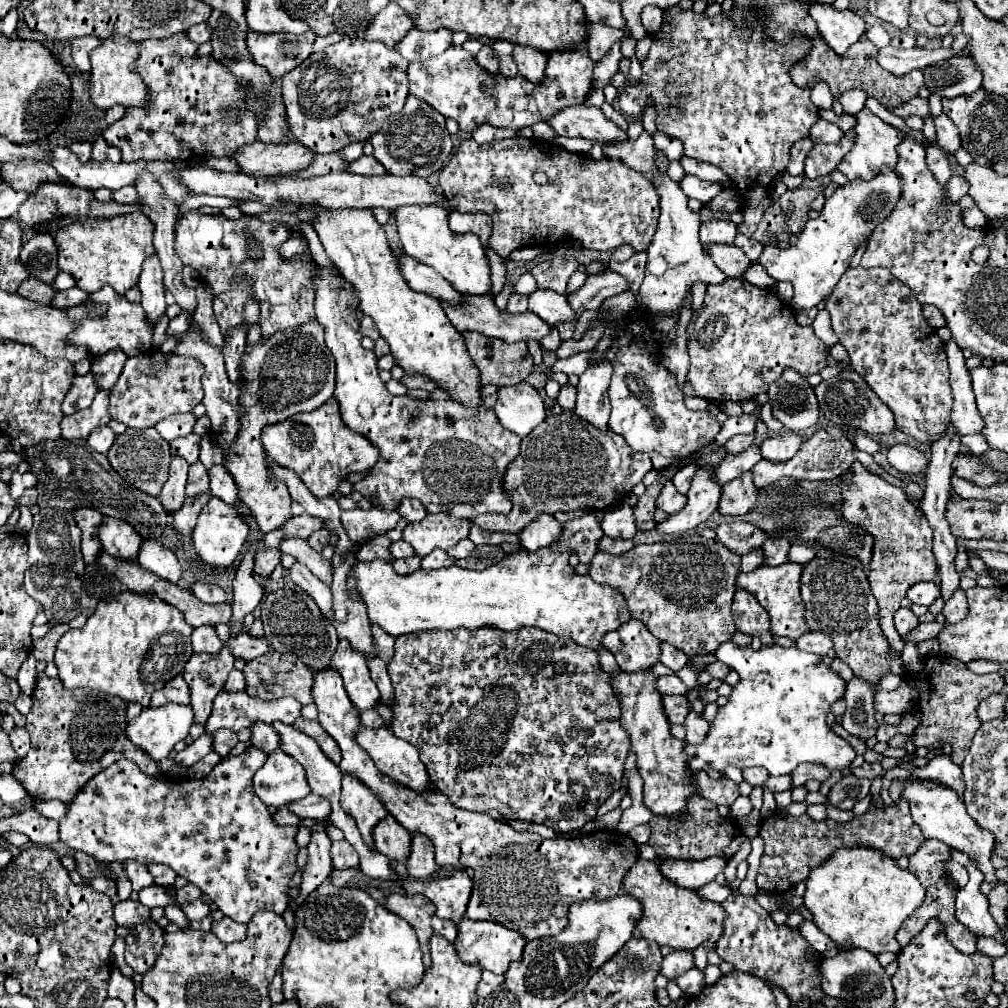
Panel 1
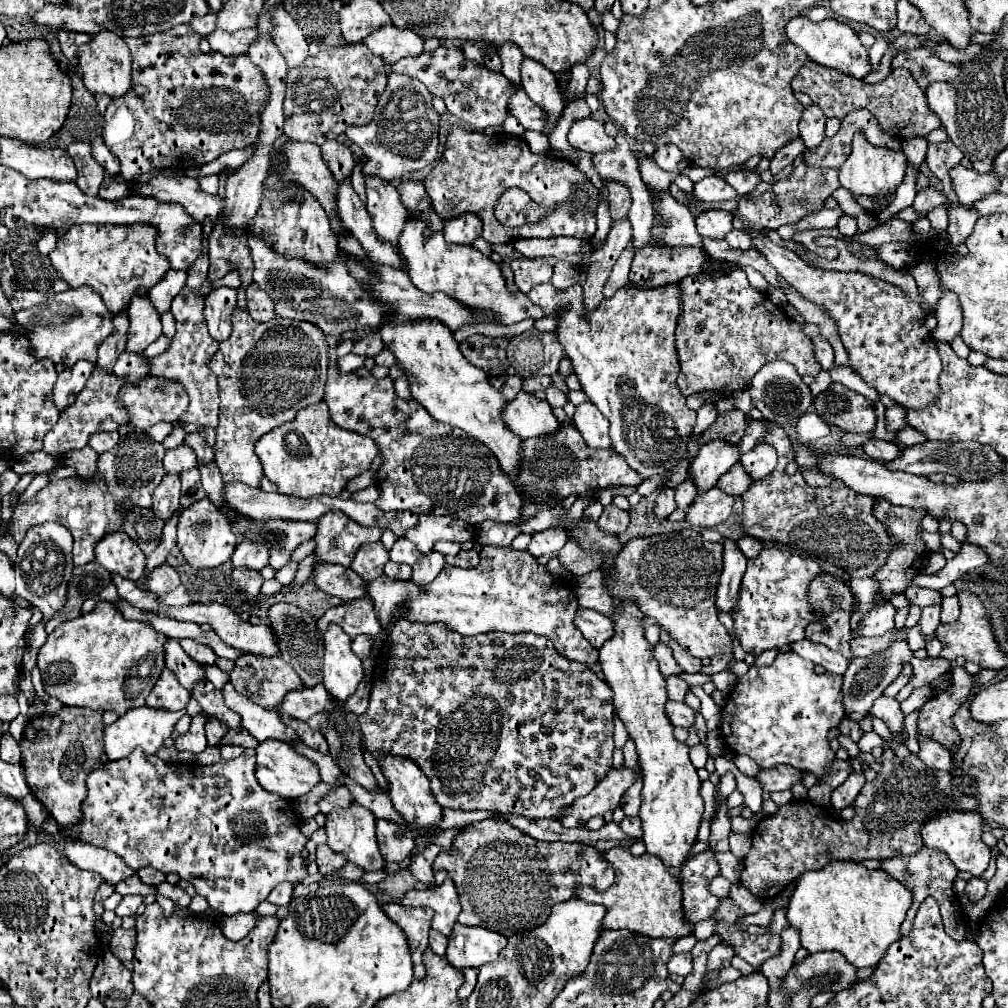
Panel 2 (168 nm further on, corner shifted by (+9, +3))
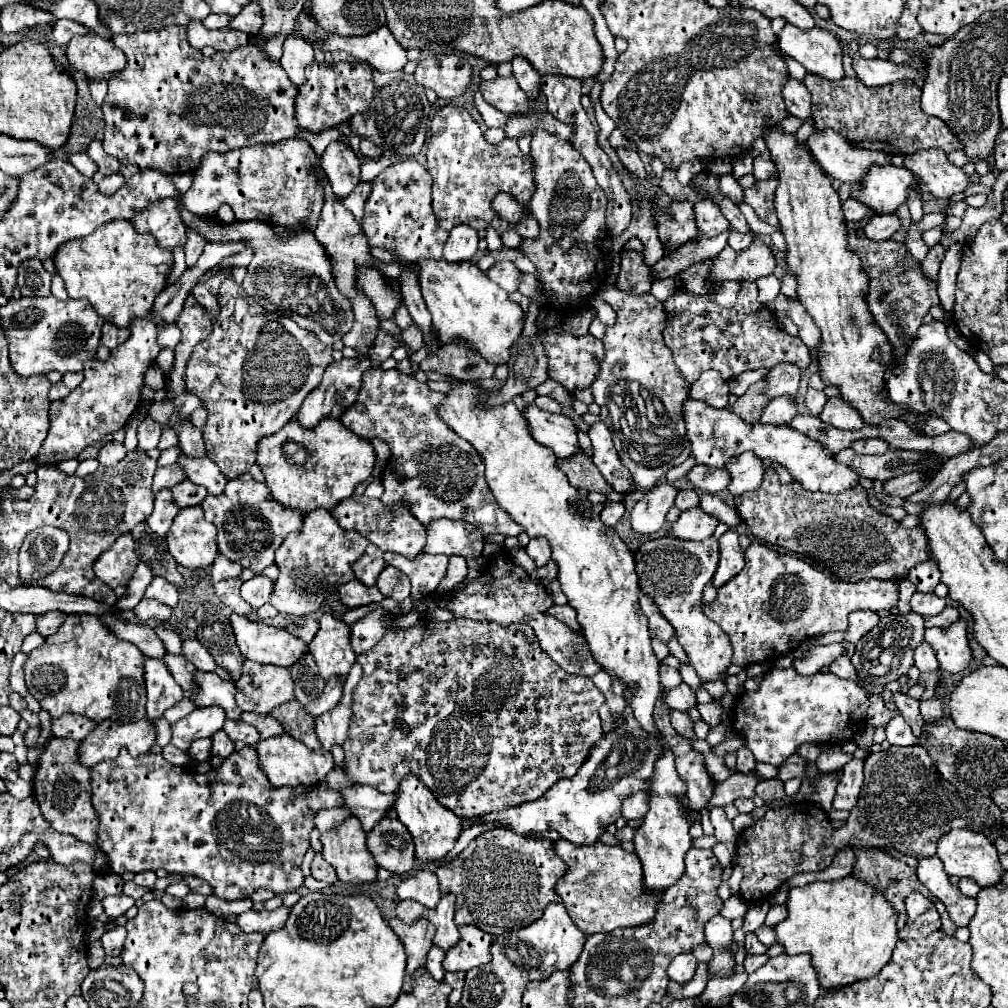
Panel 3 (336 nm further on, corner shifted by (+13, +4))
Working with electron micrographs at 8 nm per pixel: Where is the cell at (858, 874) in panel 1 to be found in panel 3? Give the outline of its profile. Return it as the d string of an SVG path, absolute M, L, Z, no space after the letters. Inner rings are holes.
M847 875L835 881L815 881L803 887L793 887L787 897L787 919L775 927L777 941L785 947L787 955L811 953L813 967L819 973L819 983L825 989L851 985L859 979L873 977L881 971L885 963L889 963L893 947L897 943L897 913L889 899L881 895L871 883Z

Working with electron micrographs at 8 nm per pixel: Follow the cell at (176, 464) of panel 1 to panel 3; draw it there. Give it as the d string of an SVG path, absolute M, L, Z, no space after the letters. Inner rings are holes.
M165 489L165 491L157 491L155 495L155 509L153 513L149 515L147 523L149 527L157 533L157 535L167 535L171 523L173 523L173 517L177 515L179 507L173 503L173 495L171 495L171 489Z

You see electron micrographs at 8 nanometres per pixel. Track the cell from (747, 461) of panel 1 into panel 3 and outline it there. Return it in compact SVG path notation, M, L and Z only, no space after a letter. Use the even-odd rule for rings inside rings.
M781 397L781 399L773 399L761 413L759 423L763 425L789 425L791 419L795 417L797 409L795 409L795 401Z

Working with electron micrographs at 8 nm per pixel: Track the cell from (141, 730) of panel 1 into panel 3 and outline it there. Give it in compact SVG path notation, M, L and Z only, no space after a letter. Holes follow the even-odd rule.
M149 719L131 723L99 723L81 743L79 761L85 767L95 767L105 759L115 759L121 747L127 747L133 757L149 753L155 743L157 729Z

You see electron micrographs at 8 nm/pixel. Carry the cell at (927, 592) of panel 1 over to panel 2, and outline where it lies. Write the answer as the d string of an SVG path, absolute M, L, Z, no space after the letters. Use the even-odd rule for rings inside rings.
M911 586L907 592L905 592L907 600L919 608L925 608L925 606L931 606L931 604L941 604L941 594L937 590L931 590L931 588L917 588L917 586Z

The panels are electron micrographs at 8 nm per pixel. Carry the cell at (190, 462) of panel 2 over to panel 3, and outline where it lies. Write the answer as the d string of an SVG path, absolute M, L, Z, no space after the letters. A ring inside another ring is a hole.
M171 463L165 467L159 467L155 471L155 479L153 479L153 491L159 491L163 487L175 487L177 483L181 483L185 479L185 471L181 469L179 463Z

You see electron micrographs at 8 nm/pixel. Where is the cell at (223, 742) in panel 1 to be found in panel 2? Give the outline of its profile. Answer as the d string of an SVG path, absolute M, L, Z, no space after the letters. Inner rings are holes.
M231 728L221 740L220 746L227 744L237 744L237 746L243 746L243 748L257 748L259 742L245 728Z

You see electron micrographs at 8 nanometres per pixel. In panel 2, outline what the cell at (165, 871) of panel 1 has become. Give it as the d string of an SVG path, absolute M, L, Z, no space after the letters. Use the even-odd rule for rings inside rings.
M143 868L141 872L137 872L139 878L145 882L145 884L161 884L165 882L165 874L163 872L157 872L155 868Z

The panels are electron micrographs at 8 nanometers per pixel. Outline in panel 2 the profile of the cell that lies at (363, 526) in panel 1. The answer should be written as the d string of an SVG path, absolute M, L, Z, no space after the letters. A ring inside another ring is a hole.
M327 512L317 520L317 534L313 536L315 564L329 562L349 568L361 544L379 540L381 540L379 528L361 528L355 524L355 520L349 520L349 516L345 516L343 512Z

